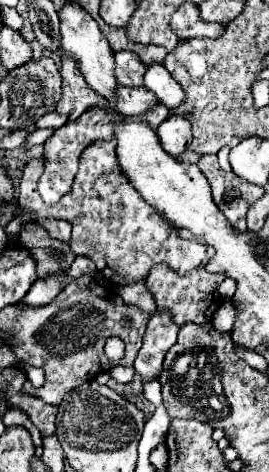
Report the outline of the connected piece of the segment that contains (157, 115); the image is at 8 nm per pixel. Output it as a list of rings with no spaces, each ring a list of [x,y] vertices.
[[[158,103],[158,105],[152,107],[152,111],[148,109],[142,115],[134,115],[134,121],[136,123],[148,123],[152,129],[158,129],[160,123],[164,123],[164,119],[168,119],[168,115],[170,115],[168,107],[164,107],[162,103]]]

